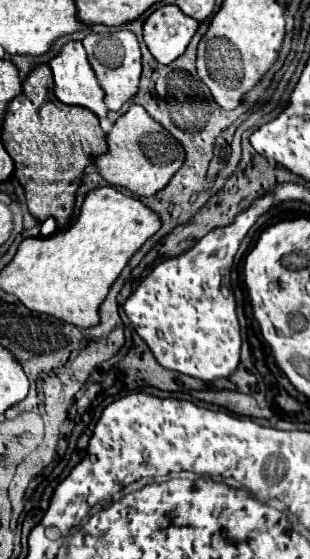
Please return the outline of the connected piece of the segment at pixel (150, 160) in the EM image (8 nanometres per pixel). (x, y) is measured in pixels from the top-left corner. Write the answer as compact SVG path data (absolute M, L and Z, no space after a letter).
M132 105L108 133L108 151L96 157L100 175L116 187L124 187L138 197L152 197L162 191L174 173L182 167L186 151L156 119L152 119L144 107Z

